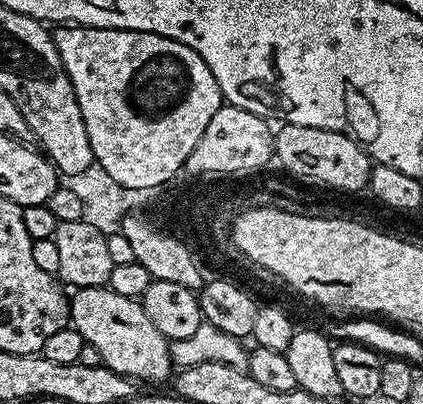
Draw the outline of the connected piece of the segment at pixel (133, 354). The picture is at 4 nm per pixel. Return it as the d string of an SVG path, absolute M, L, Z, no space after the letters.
M108 287L96 289L77 289L71 297L71 325L83 335L87 344L93 344L101 356L101 364L106 365L124 377L132 377L134 382L165 381L174 372L173 354L170 342L159 331L155 331L155 323L147 319L147 311L143 311L140 300L123 295L115 295Z

